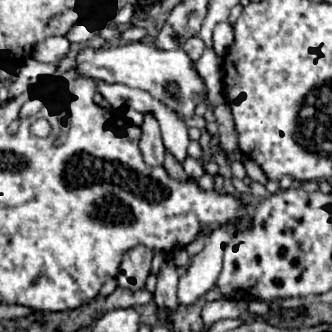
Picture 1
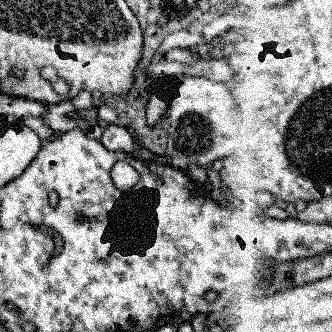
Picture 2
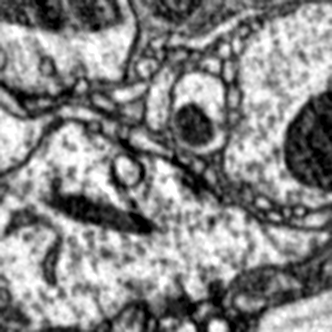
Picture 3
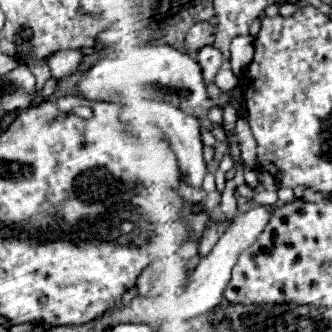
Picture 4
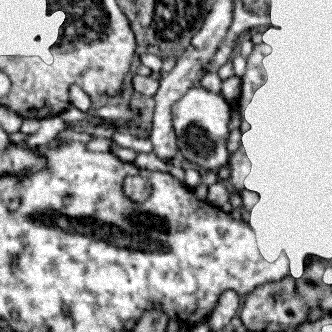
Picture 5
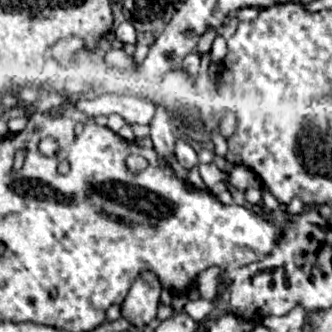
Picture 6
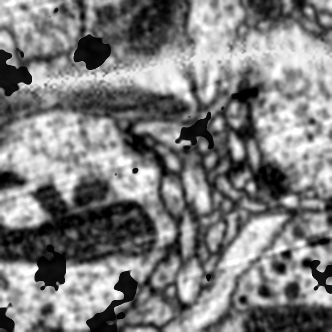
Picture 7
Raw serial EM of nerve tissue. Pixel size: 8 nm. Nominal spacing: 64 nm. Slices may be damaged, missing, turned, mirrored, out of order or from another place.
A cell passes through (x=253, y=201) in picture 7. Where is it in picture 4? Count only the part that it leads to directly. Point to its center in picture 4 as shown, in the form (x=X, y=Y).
(x=268, y=198)

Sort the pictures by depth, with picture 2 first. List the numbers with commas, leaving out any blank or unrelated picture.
2, 3, 5, 6, 1, 4, 7

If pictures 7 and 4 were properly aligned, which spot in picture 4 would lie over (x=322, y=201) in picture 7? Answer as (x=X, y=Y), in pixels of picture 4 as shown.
(x=318, y=192)

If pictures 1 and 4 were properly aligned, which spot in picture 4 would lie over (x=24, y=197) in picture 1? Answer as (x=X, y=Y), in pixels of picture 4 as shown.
(x=39, y=210)

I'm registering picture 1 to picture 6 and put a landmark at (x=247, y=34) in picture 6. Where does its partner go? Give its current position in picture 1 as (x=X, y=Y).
(x=253, y=17)

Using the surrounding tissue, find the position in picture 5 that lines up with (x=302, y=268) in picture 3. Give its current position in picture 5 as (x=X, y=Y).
(x=313, y=281)

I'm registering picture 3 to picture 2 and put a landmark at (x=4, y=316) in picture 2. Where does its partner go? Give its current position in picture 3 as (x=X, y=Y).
(x=5, y=309)

